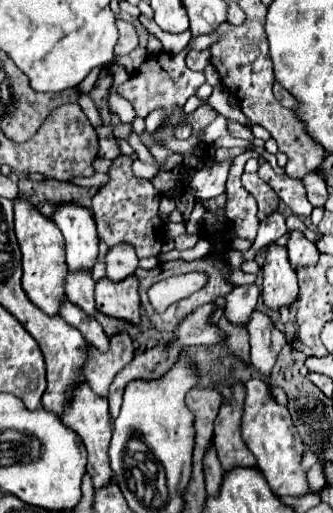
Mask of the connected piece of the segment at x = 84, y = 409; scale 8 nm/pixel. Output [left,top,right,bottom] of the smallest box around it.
[63,384,113,488]

